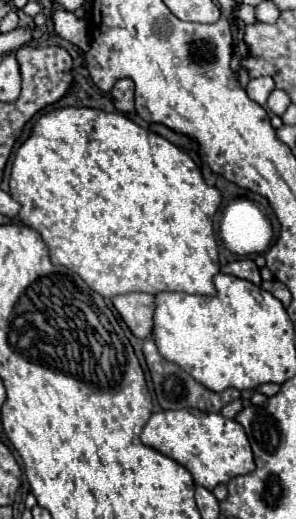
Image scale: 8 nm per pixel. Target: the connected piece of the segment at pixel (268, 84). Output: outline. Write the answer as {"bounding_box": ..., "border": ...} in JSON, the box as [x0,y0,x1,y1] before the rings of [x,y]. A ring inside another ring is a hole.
{"bounding_box":[246,76,274,106],"border":[[[260,76],[260,78],[252,78],[246,86],[246,94],[250,96],[250,100],[258,102],[260,106],[266,106],[266,98],[268,94],[274,90],[274,80],[270,76]]]}

